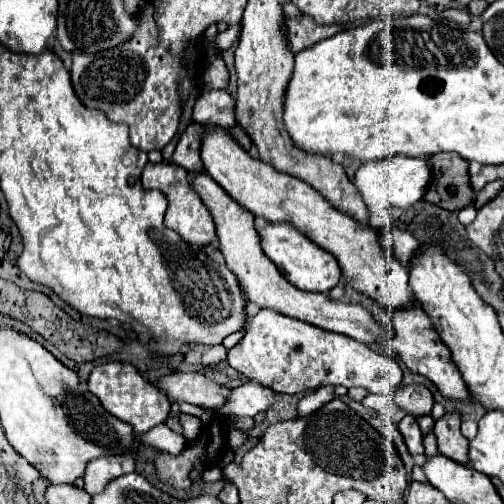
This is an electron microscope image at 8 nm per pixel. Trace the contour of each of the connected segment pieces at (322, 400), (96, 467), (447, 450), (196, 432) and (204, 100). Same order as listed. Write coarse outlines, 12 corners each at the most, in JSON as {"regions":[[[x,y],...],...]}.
{"regions":[[[320,387],[298,401],[298,417],[334,399],[334,387]],[[132,453],[92,459],[84,489],[100,493],[108,481],[134,471]],[[460,413],[434,423],[438,451],[468,463],[468,439],[460,433]],[[180,414],[188,442],[196,441],[204,427],[199,418]],[[204,89],[192,119],[218,127],[234,125],[228,91]]]}

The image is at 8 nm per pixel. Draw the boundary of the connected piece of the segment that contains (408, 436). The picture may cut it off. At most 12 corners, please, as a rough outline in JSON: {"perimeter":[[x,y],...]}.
{"perimeter":[[404,415],[398,429],[410,453],[422,455],[424,437],[416,419]]}

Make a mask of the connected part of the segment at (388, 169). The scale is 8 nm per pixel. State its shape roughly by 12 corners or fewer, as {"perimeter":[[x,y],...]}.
{"perimeter":[[426,159],[364,163],[352,183],[366,205],[410,207],[424,197]]}

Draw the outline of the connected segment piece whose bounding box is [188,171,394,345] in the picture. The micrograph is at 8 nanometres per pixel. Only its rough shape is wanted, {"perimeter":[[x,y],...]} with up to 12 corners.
{"perimeter":[[206,171],[190,187],[250,303],[350,335],[394,335],[362,305],[292,287],[264,255],[254,215]]}

